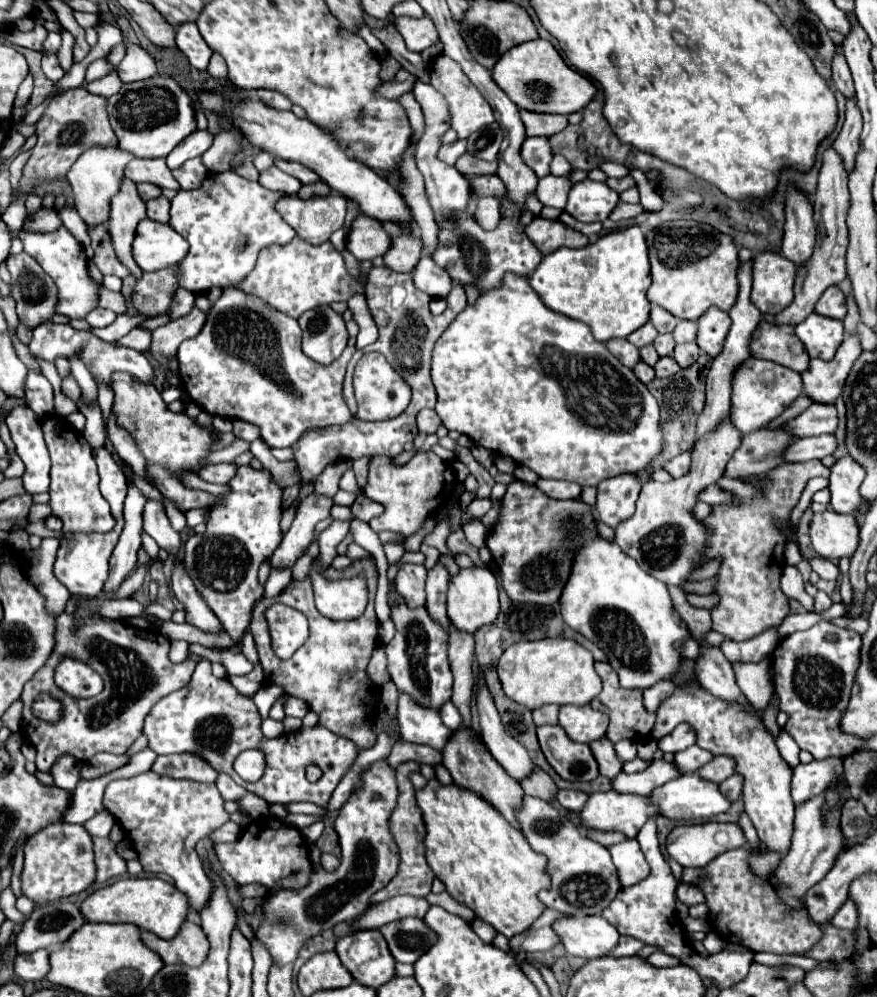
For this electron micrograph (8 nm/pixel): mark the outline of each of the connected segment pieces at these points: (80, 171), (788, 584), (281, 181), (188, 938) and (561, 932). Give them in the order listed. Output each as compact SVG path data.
M91 147L83 151L83 155L79 155L79 159L75 159L71 169L67 171L67 179L73 187L73 195L77 203L77 213L81 215L87 227L107 223L111 197L119 191L123 169L131 159L133 155L129 151L123 151L121 147Z
M785 567L781 575L781 589L789 599L797 599L807 611L813 611L813 597L805 593L805 582L797 567Z
M271 167L271 169L263 171L261 177L259 177L259 183L265 189L279 191L279 193L287 193L287 195L297 195L297 191L301 187L301 181L299 179L283 173L279 167Z
M185 921L179 935L163 941L159 937L155 937L149 931L141 931L143 943L149 945L153 951L159 953L159 957L169 965L169 963L183 963L189 967L197 967L205 961L207 953L209 953L209 941L207 935L203 933L203 929L195 923Z
M601 915L591 917L559 917L555 927L565 951L583 959L605 957L619 941L619 933Z

